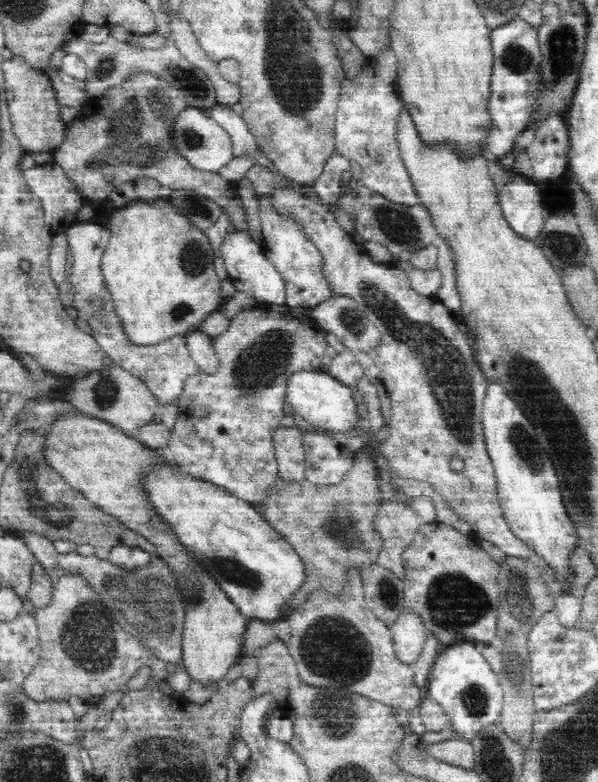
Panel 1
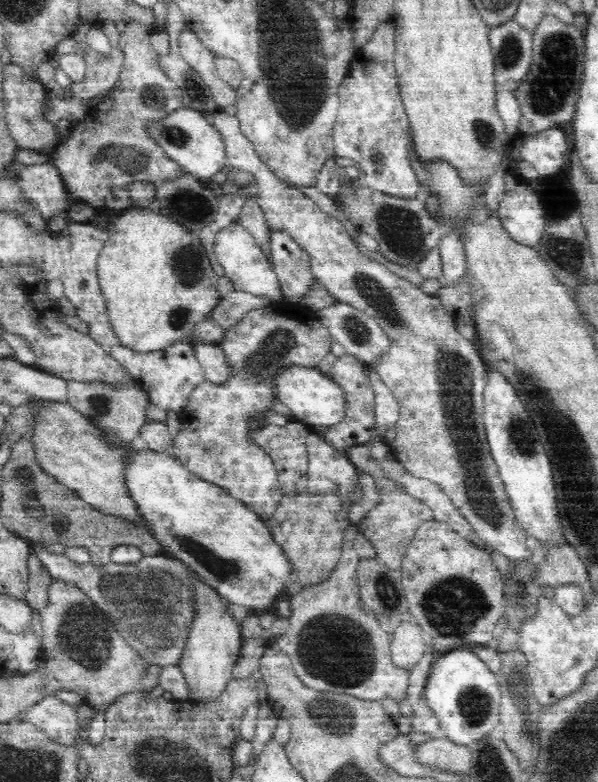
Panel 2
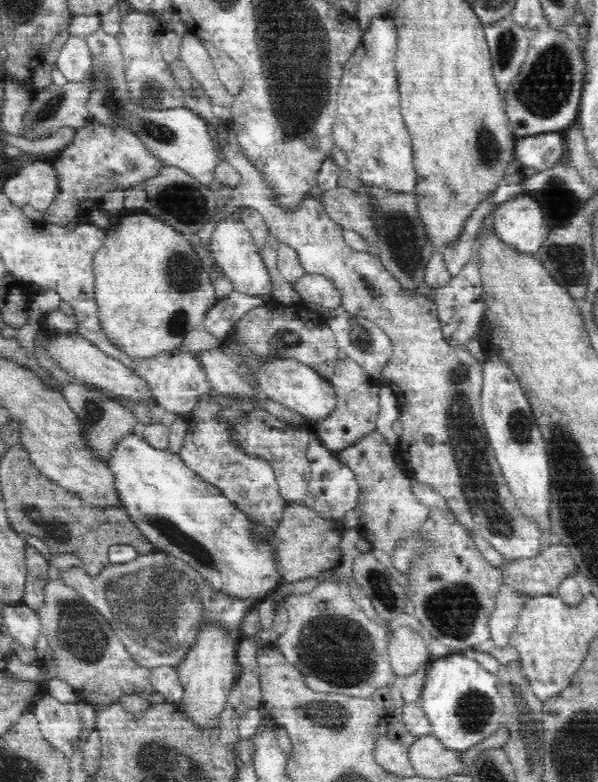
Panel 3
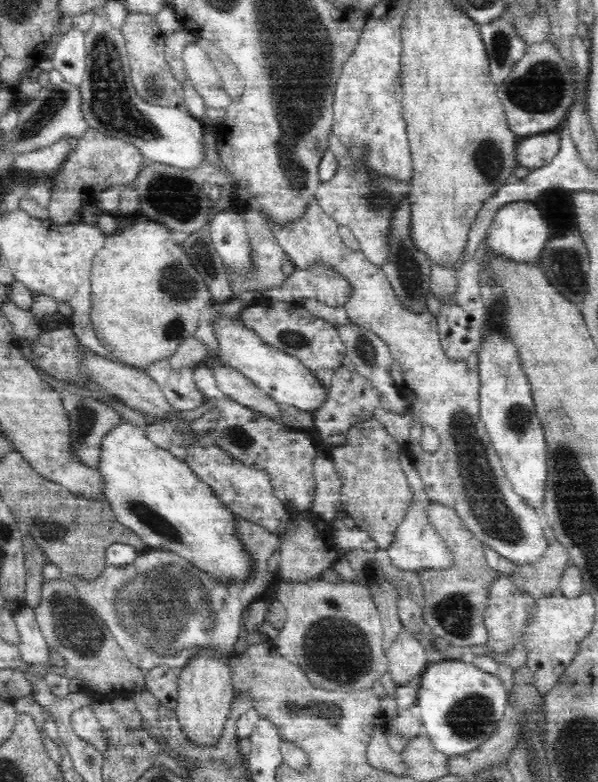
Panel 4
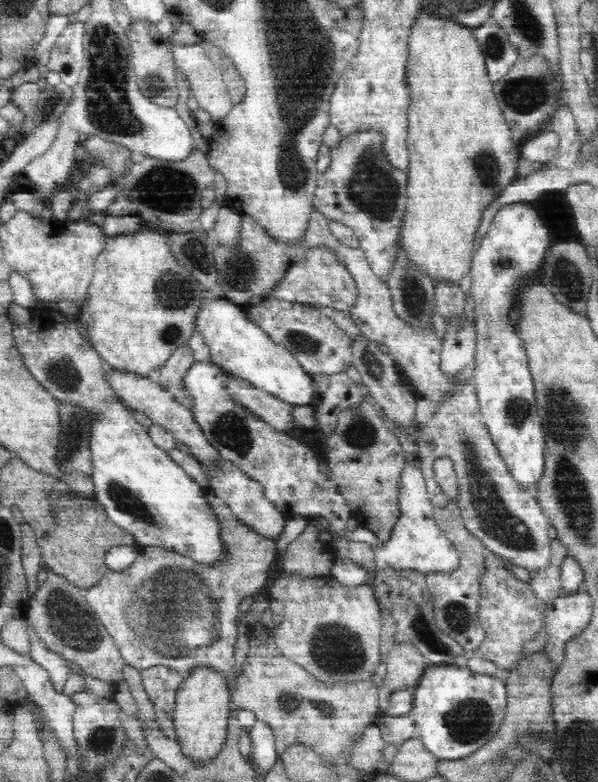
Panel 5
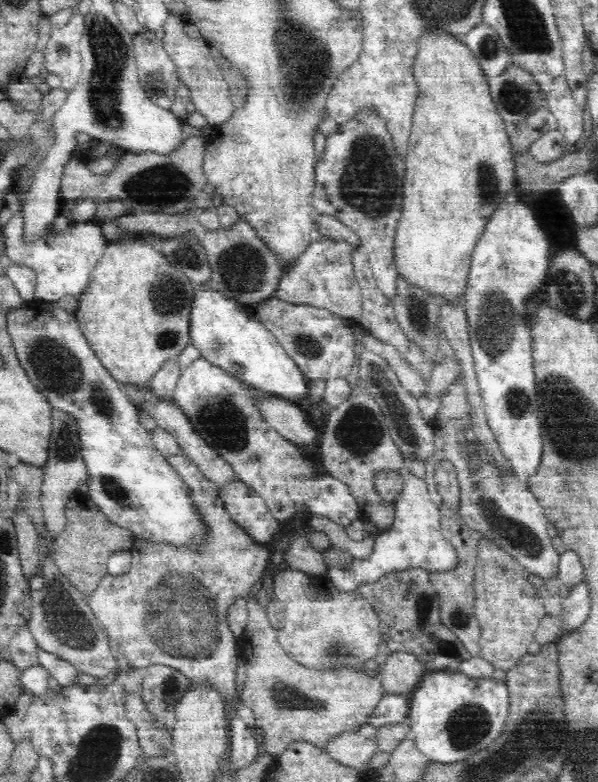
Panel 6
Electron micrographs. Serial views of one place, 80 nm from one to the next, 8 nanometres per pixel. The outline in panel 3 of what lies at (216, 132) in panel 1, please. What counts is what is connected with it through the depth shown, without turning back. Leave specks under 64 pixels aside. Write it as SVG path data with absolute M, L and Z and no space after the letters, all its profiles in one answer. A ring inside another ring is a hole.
M100 19L96 30L86 34L85 43L90 51L90 96L86 102L89 124L108 129L108 132L132 134L147 154L161 164L177 166L189 172L208 189L211 181L210 168L219 162L219 157L208 134L206 122L185 107L160 109L148 107L137 99L132 99L119 33L106 32Z

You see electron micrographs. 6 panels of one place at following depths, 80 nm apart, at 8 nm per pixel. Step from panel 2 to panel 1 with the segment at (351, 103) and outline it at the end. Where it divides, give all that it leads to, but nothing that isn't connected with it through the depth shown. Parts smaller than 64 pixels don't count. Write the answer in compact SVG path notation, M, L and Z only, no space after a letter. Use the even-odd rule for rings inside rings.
M389 34L384 44L364 54L364 65L339 85L339 102L335 118L335 152L356 162L356 182L396 202L418 202L410 169L400 151L399 128L404 116L404 102L398 89L396 55Z

